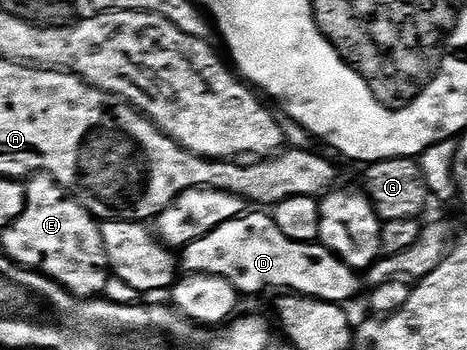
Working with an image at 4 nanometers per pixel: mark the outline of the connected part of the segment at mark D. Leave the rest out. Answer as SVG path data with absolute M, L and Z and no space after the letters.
M264 211L245 212L242 217L230 219L230 223L222 223L222 227L214 227L210 235L202 235L202 239L194 239L194 243L185 245L182 269L185 274L218 275L229 281L241 295L280 289L276 291L298 293L319 301L348 303L351 297L359 295L360 281L362 285L361 274L338 259L334 251L316 241L295 242L282 235L274 217Z

